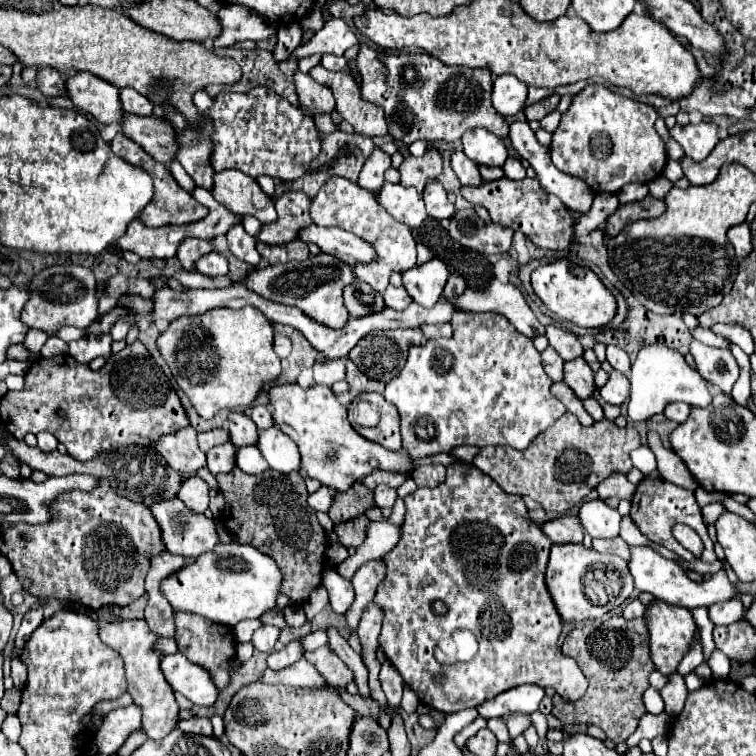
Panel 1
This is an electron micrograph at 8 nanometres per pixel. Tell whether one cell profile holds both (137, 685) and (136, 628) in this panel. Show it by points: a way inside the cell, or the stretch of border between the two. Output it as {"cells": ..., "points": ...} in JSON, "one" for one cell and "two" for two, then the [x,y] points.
{"cells":"one","points":[[140,657]]}

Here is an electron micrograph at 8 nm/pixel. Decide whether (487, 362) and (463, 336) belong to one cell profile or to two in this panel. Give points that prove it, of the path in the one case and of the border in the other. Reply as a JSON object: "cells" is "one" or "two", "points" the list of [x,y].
{"cells":"one","points":[[466,360]]}

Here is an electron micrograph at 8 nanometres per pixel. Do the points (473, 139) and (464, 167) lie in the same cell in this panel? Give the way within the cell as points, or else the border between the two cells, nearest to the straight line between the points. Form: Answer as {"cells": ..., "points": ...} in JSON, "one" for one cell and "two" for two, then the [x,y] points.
{"cells":"two","points":[[459,147],[463,150],[463,153],[466,154],[468,158],[470,158],[470,160],[473,160],[474,162],[476,162],[476,164],[479,165]]}

